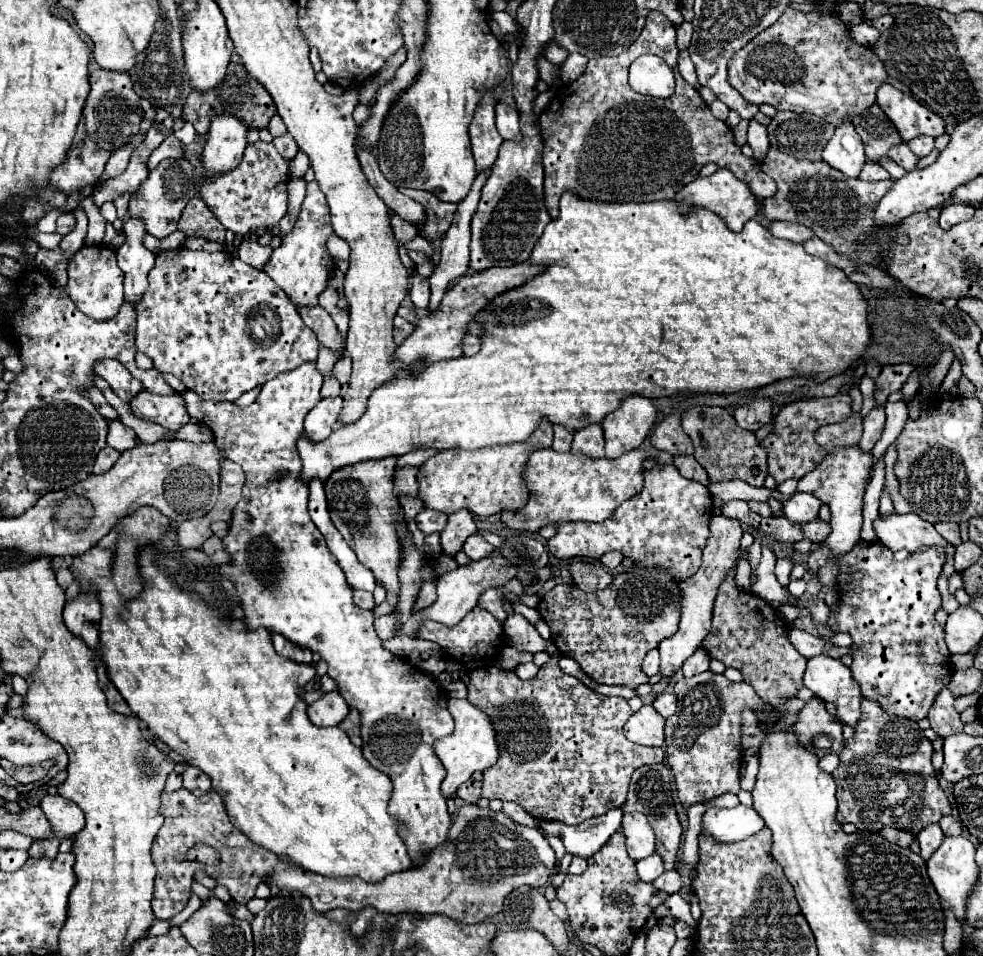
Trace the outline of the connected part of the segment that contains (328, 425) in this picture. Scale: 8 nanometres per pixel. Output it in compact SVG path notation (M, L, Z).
M330 397L330 399L320 399L320 403L306 415L304 419L304 431L310 439L326 439L332 433L332 427L338 421L342 409L342 399L340 397Z

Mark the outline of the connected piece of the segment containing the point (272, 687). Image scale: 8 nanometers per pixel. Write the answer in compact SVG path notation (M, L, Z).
M170 529L160 543L148 545L140 551L140 573L142 573L142 577L150 577L150 579L148 579L146 589L132 601L120 599L118 591L110 579L112 551L94 547L88 553L78 555L76 559L70 561L72 575L80 579L82 587L84 587L84 583L88 583L88 579L92 579L92 583L96 583L96 589L100 591L100 605L104 607L104 615L100 621L100 643L102 643L100 657L108 667L108 675L110 675L112 683L116 685L120 695L126 699L130 709L136 713L136 717L140 721L144 721L148 725L148 729L158 739L162 739L170 749L180 753L188 765L202 769L212 779L212 789L216 789L218 795L224 799L230 823L234 827L238 827L252 843L276 853L278 857L290 859L292 863L300 865L304 871L318 873L324 877L360 877L368 883L378 883L392 873L402 873L402 871L408 871L410 867L414 867L412 857L408 855L406 845L400 837L400 823L388 813L388 799L392 793L390 777L380 773L378 769L372 769L372 765L364 759L362 749L352 745L348 735L340 727L336 727L336 725L316 727L310 723L310 719L306 715L308 703L302 699L300 693L304 693L304 685L314 679L314 675L316 675L314 667L304 667L302 663L292 663L290 659L276 655L268 631L264 631L264 629L246 631L246 627L242 623L242 607L240 607L240 601L238 601L238 595L234 589L234 583L220 577L218 569L212 567L212 563L208 563L208 557L200 549L180 551L180 547L172 547L172 531L174 529Z

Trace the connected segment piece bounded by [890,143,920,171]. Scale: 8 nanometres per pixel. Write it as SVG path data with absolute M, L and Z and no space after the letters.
M902 143L900 147L892 147L892 157L890 157L892 161L896 161L900 167L904 167L906 171L910 171L910 169L914 169L916 165L918 165L918 157L910 151L910 147L906 145L906 143Z

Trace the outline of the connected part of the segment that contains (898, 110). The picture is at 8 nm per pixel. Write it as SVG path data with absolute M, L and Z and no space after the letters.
M882 83L876 91L880 109L888 115L888 119L896 125L902 139L908 141L916 135L930 135L938 137L944 133L944 121L922 107L916 99L904 95L890 83Z

